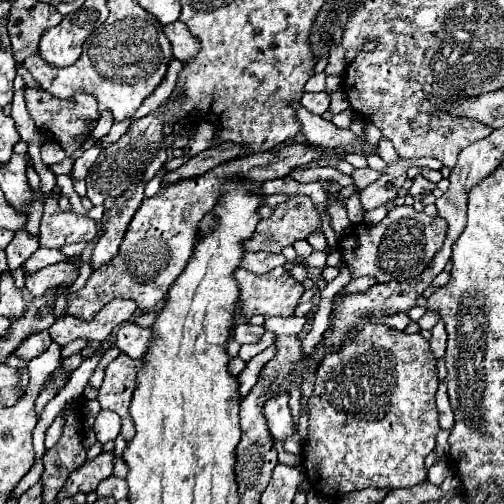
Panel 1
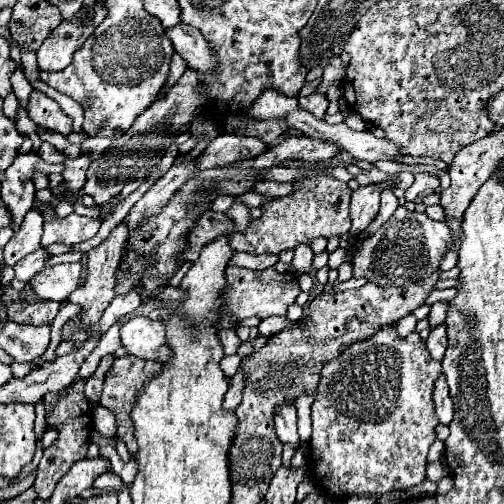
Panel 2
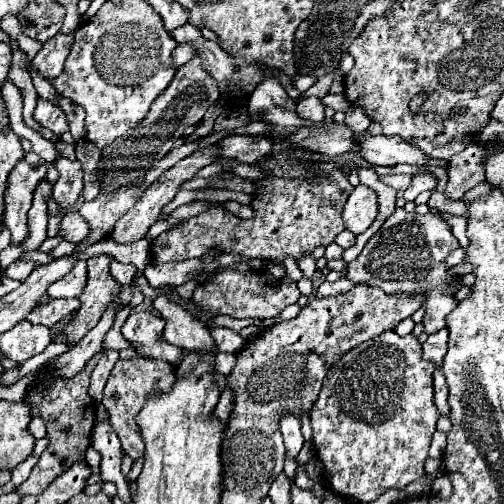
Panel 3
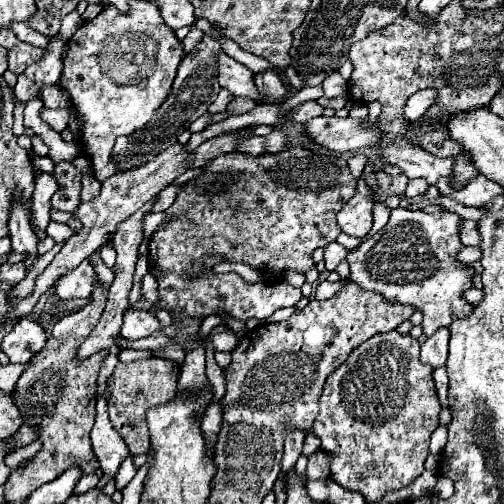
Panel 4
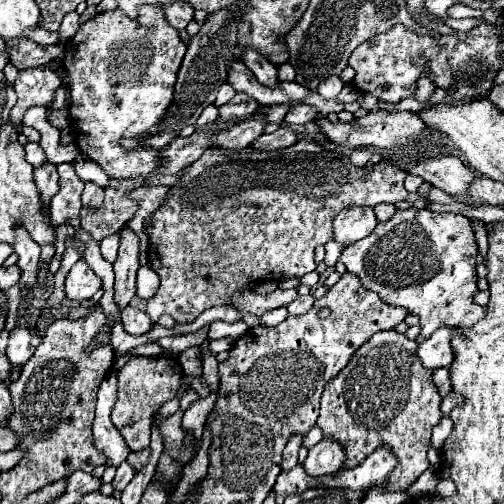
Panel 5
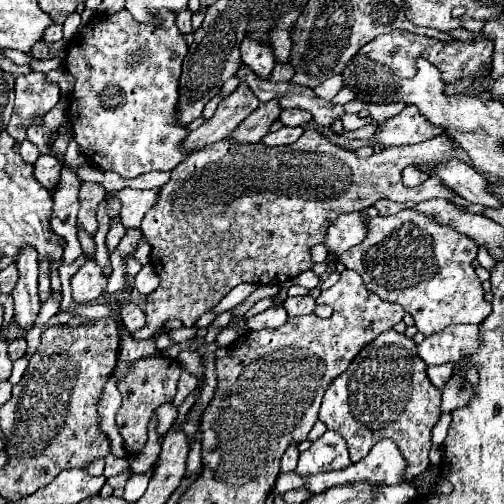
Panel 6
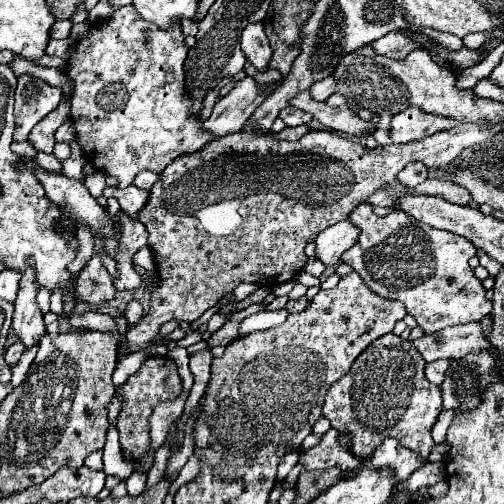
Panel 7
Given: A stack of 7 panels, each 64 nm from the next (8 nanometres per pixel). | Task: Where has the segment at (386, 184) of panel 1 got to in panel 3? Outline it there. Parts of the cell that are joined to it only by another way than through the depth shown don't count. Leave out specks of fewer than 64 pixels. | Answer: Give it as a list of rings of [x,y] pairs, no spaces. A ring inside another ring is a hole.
[[[358,184],[342,210],[342,220],[346,230],[358,236],[372,226],[376,216],[378,216],[376,192],[364,184]]]

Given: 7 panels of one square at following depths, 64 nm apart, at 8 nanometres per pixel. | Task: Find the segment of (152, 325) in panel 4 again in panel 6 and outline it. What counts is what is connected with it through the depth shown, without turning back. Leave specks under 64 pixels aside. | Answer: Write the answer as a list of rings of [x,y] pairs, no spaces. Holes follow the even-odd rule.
[[[128,302],[128,304],[122,306],[120,316],[122,316],[122,322],[126,324],[126,328],[128,328],[130,332],[136,332],[138,328],[144,326],[144,312],[140,310],[140,306],[136,306],[136,304],[132,304],[132,302]]]

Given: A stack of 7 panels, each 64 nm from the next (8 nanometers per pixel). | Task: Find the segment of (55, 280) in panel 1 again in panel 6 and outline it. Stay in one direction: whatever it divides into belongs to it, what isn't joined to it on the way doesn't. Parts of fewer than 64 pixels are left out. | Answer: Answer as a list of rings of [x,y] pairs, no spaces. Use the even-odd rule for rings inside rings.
[[[94,260],[86,262],[72,278],[74,302],[78,302],[78,304],[96,302],[104,294],[106,284],[108,284],[108,278],[104,276],[102,268]]]

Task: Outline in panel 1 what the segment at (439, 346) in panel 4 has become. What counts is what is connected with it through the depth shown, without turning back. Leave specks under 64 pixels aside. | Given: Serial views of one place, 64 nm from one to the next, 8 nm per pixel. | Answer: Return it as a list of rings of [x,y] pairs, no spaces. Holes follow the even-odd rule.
[[[442,320],[432,328],[430,348],[432,348],[432,354],[434,354],[436,360],[440,360],[444,356],[444,350],[446,350],[446,330],[444,330],[444,322]]]

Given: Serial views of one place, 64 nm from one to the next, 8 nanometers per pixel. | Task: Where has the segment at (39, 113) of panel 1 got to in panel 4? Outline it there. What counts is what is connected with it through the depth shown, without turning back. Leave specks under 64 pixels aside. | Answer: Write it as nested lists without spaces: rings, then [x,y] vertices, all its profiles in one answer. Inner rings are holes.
[[[44,108],[44,110],[40,112],[40,116],[42,116],[42,120],[44,120],[46,124],[50,124],[56,132],[62,132],[62,130],[68,126],[68,110],[48,110],[48,108]]]

